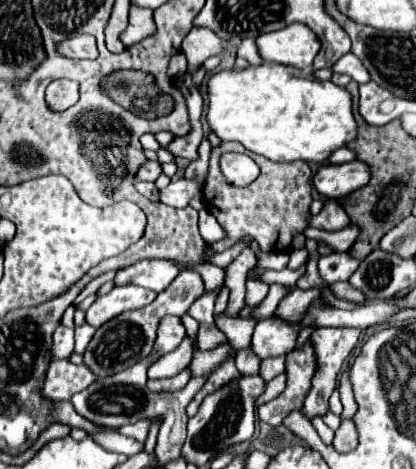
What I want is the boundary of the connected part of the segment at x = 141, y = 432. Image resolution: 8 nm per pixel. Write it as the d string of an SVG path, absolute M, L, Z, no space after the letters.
M141 420L141 422L135 422L135 424L127 424L119 432L125 434L125 436L129 436L129 438L135 438L137 442L145 442L147 432L149 432L149 420Z

